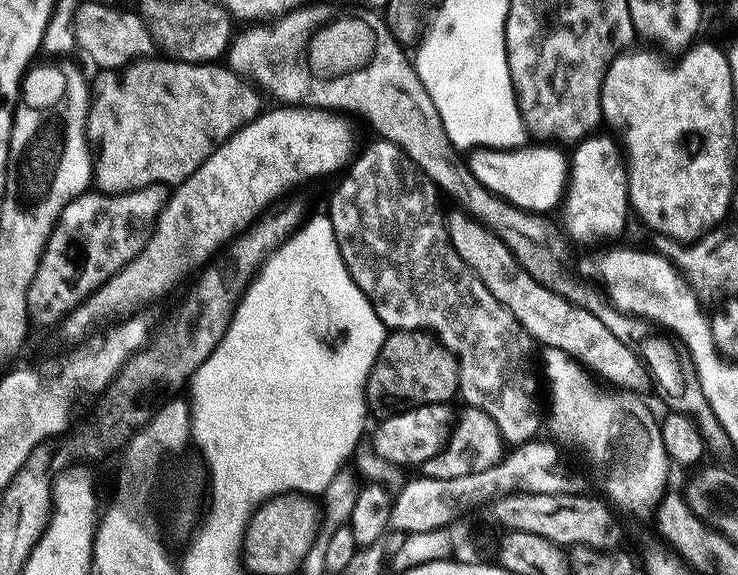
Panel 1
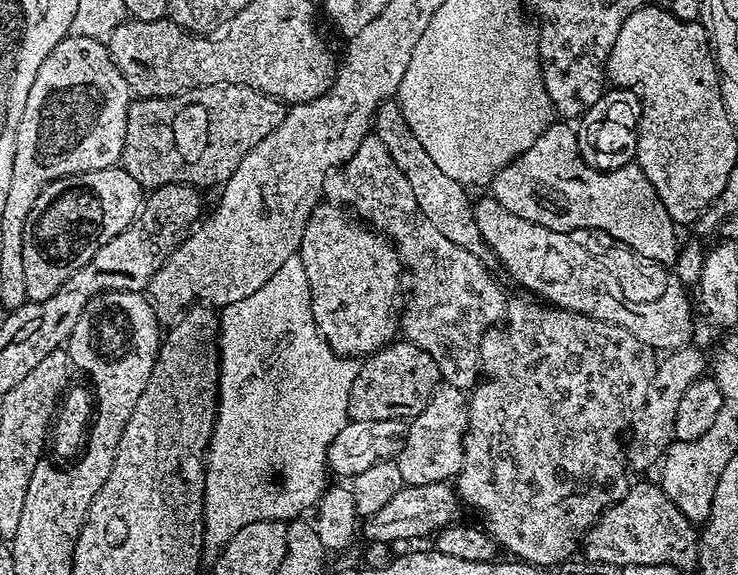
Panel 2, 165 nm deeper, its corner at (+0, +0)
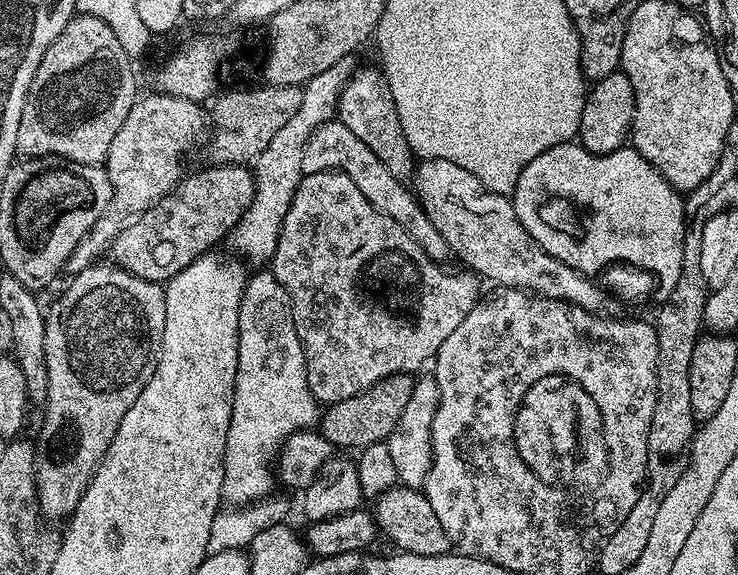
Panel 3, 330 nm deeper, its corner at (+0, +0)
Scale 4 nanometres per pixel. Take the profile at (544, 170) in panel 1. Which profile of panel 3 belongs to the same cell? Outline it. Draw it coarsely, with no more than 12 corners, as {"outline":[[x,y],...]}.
{"outline":[[631,146],[545,148],[510,199],[585,274],[682,274],[681,193]]}

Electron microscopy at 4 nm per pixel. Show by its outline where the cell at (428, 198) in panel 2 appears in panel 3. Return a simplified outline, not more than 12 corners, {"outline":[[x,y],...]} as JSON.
{"outline":[[379,67],[353,71],[338,118],[402,181],[414,150]]}

